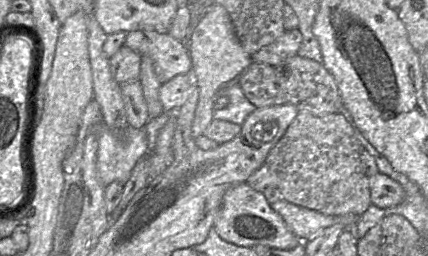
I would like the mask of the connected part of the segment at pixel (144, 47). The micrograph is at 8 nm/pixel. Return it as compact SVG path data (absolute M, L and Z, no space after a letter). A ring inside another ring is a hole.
M154 30L130 31L124 45L153 61L161 84L180 74L192 74L192 62L186 42L175 39L169 33Z

